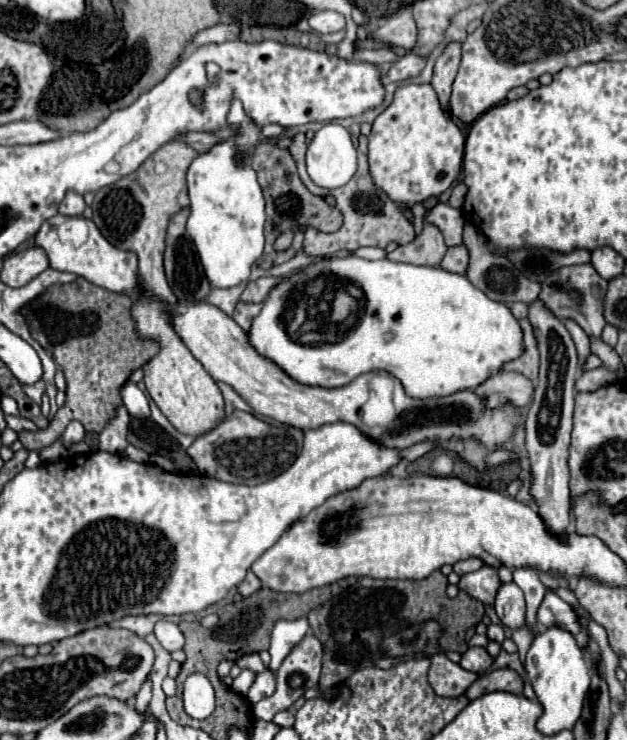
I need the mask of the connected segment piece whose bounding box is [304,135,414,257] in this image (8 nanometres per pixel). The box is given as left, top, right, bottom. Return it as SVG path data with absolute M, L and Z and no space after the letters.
M360 135L358 145L358 171L354 177L338 189L328 191L328 195L336 197L336 209L344 215L344 223L336 233L318 233L316 229L306 229L304 233L304 253L306 255L330 255L336 251L354 251L358 247L380 247L386 249L388 243L396 241L398 245L408 245L414 241L414 227L404 217L404 211L400 205L394 205L386 193L380 189L374 189L370 175L368 175L368 159L366 159L366 145L368 139Z

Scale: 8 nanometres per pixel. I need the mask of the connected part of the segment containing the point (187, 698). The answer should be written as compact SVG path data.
M206 675L190 677L190 687L184 687L184 709L194 719L206 719L214 711L214 689Z

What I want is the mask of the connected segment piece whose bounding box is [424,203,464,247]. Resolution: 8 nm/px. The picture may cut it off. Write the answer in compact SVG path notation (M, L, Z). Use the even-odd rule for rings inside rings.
M436 203L432 209L426 211L424 221L440 229L448 247L462 243L462 227L464 227L462 211L452 209L450 205L444 205L444 203ZM458 217L460 217L460 237L458 237Z

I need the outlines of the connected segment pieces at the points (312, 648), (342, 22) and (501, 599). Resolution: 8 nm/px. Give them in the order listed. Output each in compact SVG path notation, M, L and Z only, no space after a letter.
M308 633L292 651L290 655L282 661L280 669L276 671L276 691L272 697L266 697L264 701L258 701L252 705L254 709L254 715L258 719L264 719L264 721L270 721L278 711L284 711L288 709L298 697L304 695L306 689L310 687L318 687L318 677L320 677L320 667L322 667L322 643L316 639L316 635Z
M326 9L326 11L314 13L308 19L308 23L316 33L336 33L336 31L342 31L346 27L346 17L338 11Z
M502 583L496 595L494 609L502 625L510 629L524 627L524 595L516 583Z

